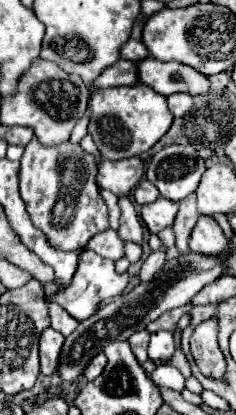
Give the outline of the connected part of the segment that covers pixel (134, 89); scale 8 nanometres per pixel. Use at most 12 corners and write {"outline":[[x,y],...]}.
{"outline":[[144,84],[98,90],[88,134],[102,158],[148,152],[170,128]]}

